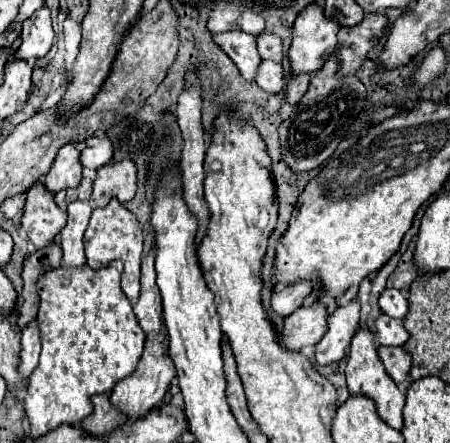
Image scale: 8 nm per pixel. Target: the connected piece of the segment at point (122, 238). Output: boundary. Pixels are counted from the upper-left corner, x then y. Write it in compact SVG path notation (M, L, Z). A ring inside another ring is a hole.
M111 198L111 202L105 208L93 210L89 228L85 232L85 256L87 256L87 266L93 270L105 268L113 260L121 260L125 264L121 288L131 304L137 302L139 290L141 290L139 266L141 266L141 256L143 256L143 234L141 234L141 226L135 214L129 212L123 204L119 204L119 200Z

